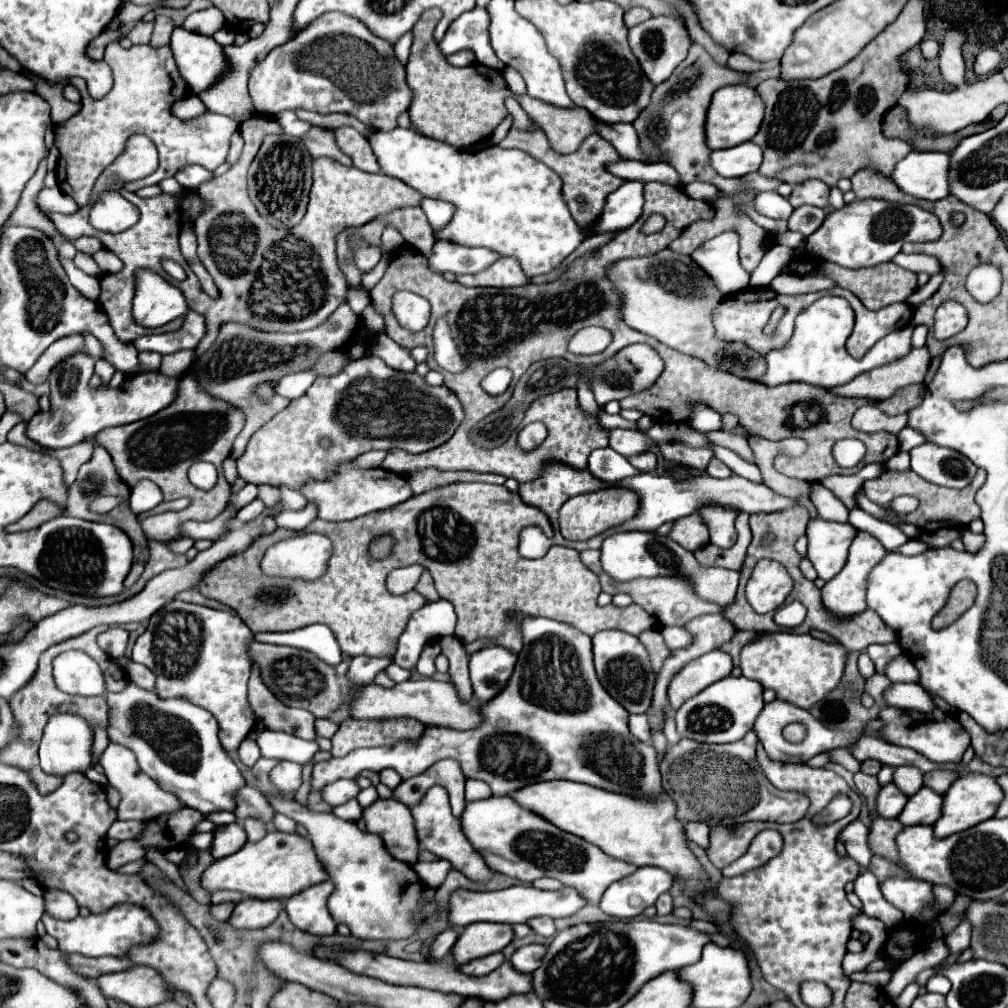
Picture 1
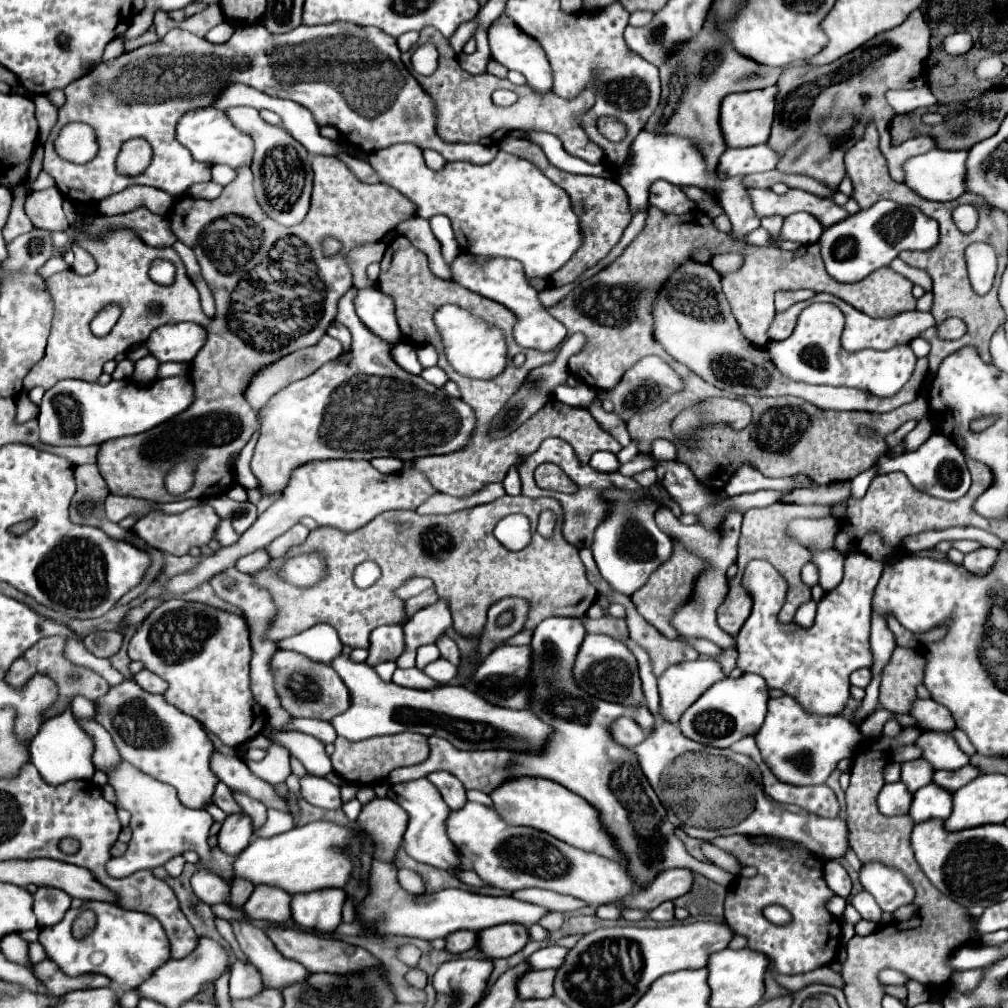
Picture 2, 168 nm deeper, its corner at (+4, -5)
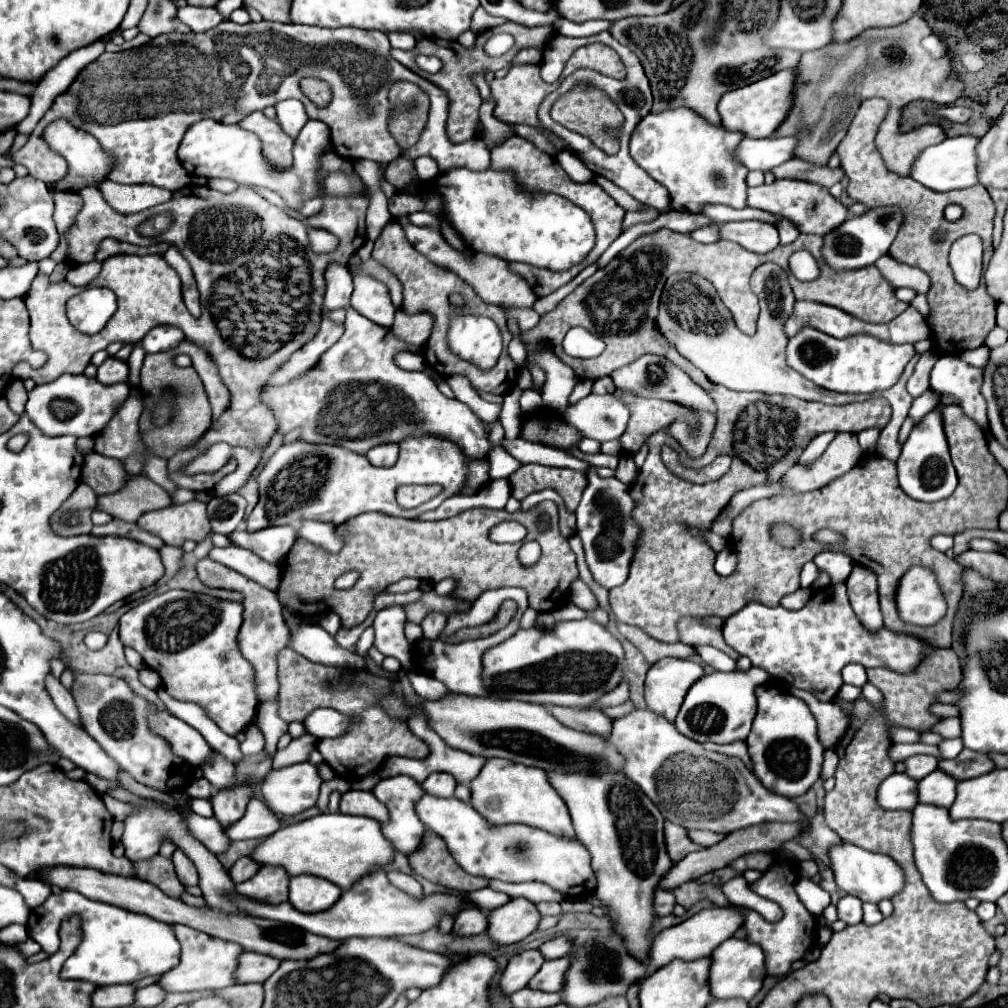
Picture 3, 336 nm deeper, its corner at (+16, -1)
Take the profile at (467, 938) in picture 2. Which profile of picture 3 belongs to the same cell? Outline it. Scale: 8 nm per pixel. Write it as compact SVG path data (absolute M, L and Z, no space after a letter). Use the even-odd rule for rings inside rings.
M466 907L464 913L458 913L454 923L456 935L478 935L488 929L488 913L478 907Z

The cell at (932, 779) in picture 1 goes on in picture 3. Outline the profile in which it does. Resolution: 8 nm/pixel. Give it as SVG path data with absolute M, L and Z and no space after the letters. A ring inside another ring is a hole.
M964 749L956 759L940 761L938 767L944 769L946 773L950 773L954 779L962 781L962 779L972 779L972 777L980 777L980 775L990 773L994 769L994 763L984 753Z

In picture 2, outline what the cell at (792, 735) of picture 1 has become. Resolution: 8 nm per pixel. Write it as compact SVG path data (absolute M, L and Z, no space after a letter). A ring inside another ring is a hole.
M850 553L844 561L844 579L842 583L828 591L820 601L818 601L818 613L816 613L816 623L810 629L802 629L798 625L782 625L778 623L776 615L782 609L788 585L786 579L768 563L768 561L750 561L742 585L752 597L752 613L746 619L744 627L740 629L736 637L736 647L738 647L738 667L744 673L756 673L764 677L766 685L770 689L780 689L786 695L794 697L800 707L806 713L812 715L838 715L840 709L844 709L846 699L848 699L848 677L852 671L860 667L870 667L872 665L872 651L870 651L870 617L872 617L872 593L882 575L882 563L874 561L872 557L866 557L864 553Z

